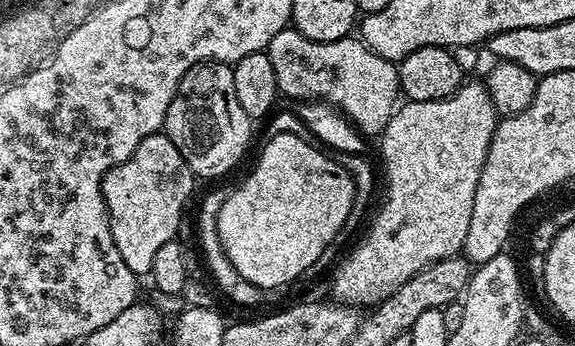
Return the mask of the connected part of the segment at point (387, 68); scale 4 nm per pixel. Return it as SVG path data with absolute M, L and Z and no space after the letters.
M295 29L279 31L269 41L266 53L274 65L276 90L281 96L297 101L319 101L334 105L347 116L361 135L379 136L386 129L392 112L398 106L400 72L391 59L378 57L356 37L345 37L339 43L319 43Z

